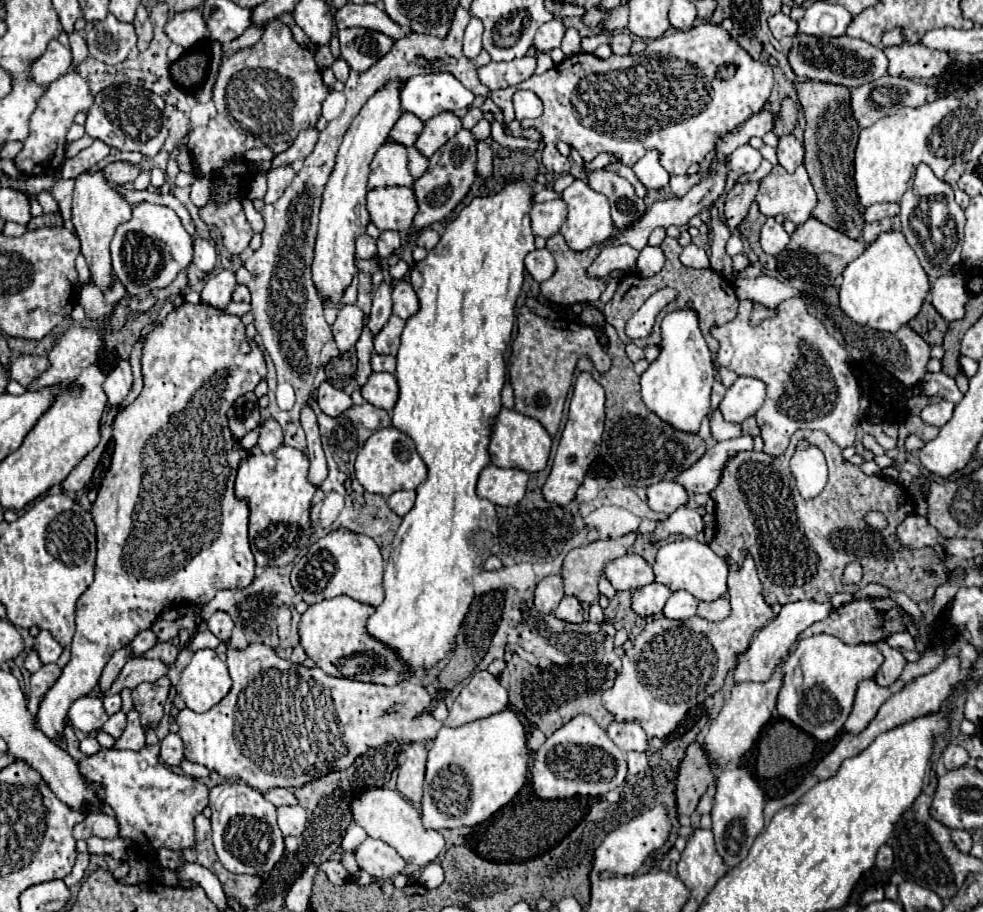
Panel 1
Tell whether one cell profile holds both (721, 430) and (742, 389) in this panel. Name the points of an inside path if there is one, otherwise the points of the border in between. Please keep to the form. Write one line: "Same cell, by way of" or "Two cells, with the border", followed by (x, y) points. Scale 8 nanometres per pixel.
Two cells, with the border (719, 407), (720, 411), (722, 412), (723, 418), (727, 422), (740, 423)

